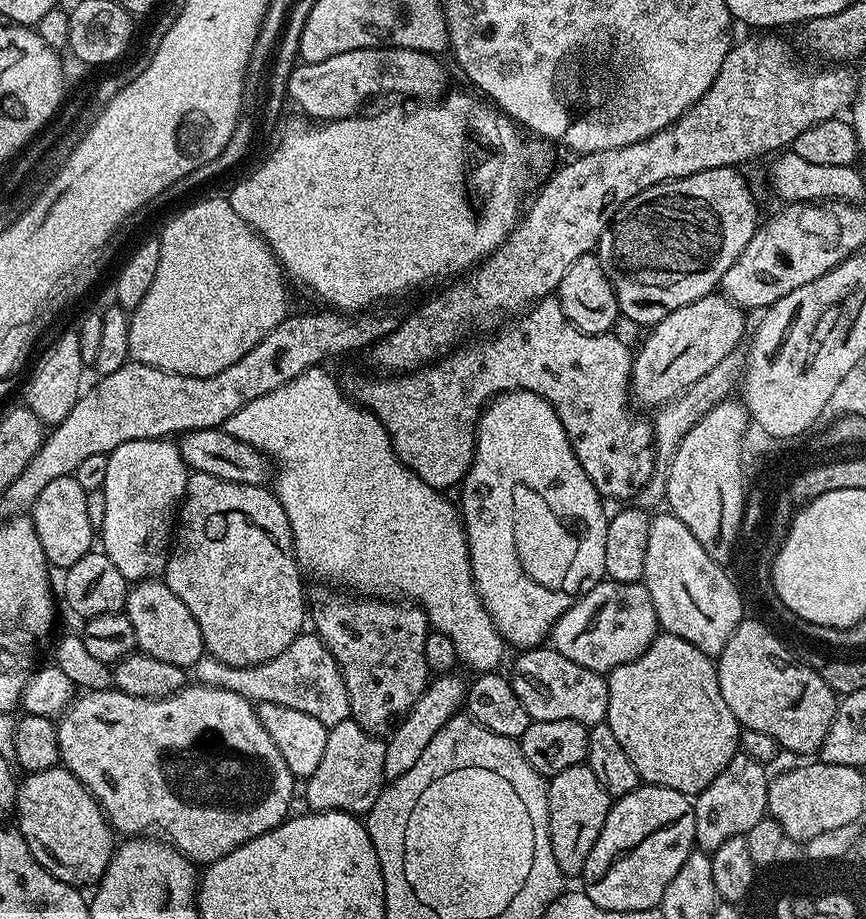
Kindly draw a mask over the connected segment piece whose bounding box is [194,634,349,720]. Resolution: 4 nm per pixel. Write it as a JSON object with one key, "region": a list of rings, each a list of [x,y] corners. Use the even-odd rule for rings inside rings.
{"region":[[[301,634],[294,642],[290,642],[290,646],[286,646],[286,650],[282,650],[282,654],[245,668],[230,666],[205,654],[194,665],[194,680],[197,684],[234,690],[253,702],[290,706],[294,710],[302,710],[302,714],[310,714],[310,718],[324,720],[328,716],[344,718],[349,715],[348,695],[340,668],[328,647],[315,634]]]}

